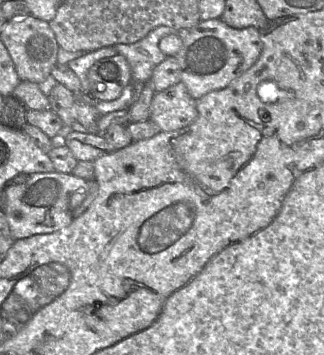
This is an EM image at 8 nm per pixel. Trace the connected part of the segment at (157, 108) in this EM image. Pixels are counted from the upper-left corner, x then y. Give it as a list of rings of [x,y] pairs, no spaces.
[[[182,81],[163,91],[155,92],[150,106],[149,120],[161,131],[184,128],[196,117],[196,100],[189,94]]]

